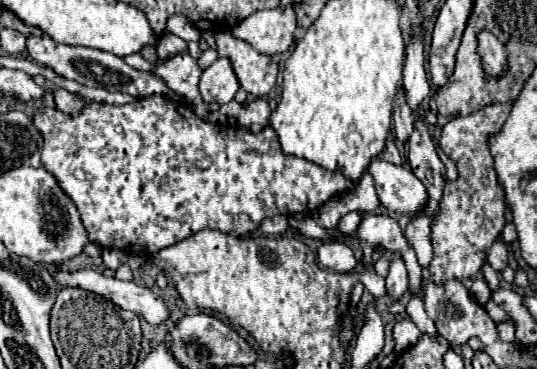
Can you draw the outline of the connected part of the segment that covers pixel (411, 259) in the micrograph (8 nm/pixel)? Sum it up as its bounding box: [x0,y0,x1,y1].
[358,214,422,294]

